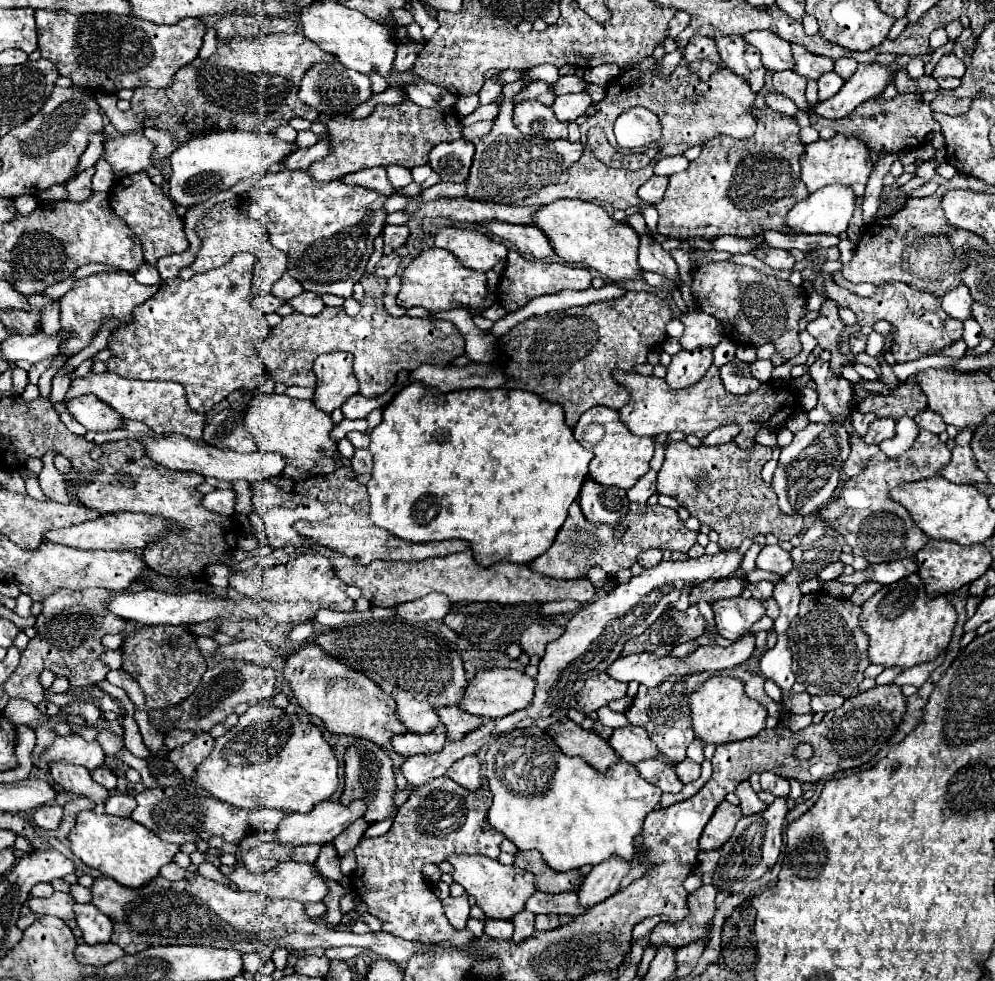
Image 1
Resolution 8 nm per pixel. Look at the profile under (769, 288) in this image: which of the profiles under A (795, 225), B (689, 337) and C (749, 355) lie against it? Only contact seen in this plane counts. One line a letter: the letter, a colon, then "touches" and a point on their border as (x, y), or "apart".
A: apart
B: touches (714, 318)
C: touches (747, 344)

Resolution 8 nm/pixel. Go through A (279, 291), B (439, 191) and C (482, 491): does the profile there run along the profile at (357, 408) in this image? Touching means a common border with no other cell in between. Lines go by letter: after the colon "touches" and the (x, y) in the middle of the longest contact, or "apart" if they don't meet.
A: apart
B: apart
C: touches (392, 398)

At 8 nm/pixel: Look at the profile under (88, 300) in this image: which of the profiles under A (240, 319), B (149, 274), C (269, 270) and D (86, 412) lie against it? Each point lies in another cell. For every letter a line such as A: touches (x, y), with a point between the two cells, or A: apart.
A: touches (141, 304)
B: touches (141, 282)
C: apart
D: apart

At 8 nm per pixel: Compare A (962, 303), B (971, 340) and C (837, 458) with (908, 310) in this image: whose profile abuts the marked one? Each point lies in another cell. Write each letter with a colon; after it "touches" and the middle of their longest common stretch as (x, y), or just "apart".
A: touches (947, 314)
B: touches (962, 329)
C: apart

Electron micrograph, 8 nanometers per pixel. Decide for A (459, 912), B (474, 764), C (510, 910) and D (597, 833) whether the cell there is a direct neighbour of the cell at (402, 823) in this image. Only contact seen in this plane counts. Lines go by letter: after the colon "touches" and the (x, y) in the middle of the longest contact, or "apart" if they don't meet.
A: touches (447, 919)
B: touches (462, 785)
C: touches (473, 854)
D: touches (489, 820)

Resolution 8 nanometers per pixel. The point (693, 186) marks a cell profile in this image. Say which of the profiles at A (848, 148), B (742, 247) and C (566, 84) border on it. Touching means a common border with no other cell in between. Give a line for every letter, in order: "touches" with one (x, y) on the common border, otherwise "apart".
A: touches (800, 171)
B: touches (734, 235)
C: apart

